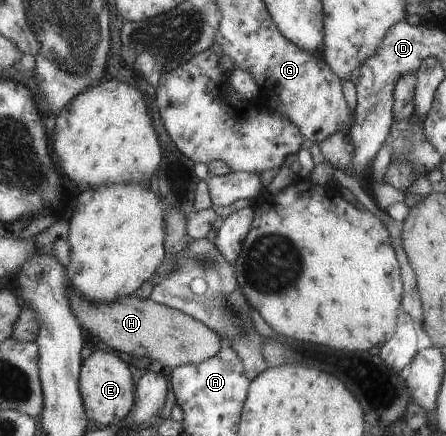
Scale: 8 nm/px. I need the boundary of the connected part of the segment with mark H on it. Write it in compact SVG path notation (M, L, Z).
M68 284L69 307L77 323L109 349L154 360L173 370L181 365L197 365L211 359L222 348L222 339L203 323L165 305L139 299L134 293L109 303L85 301Z

